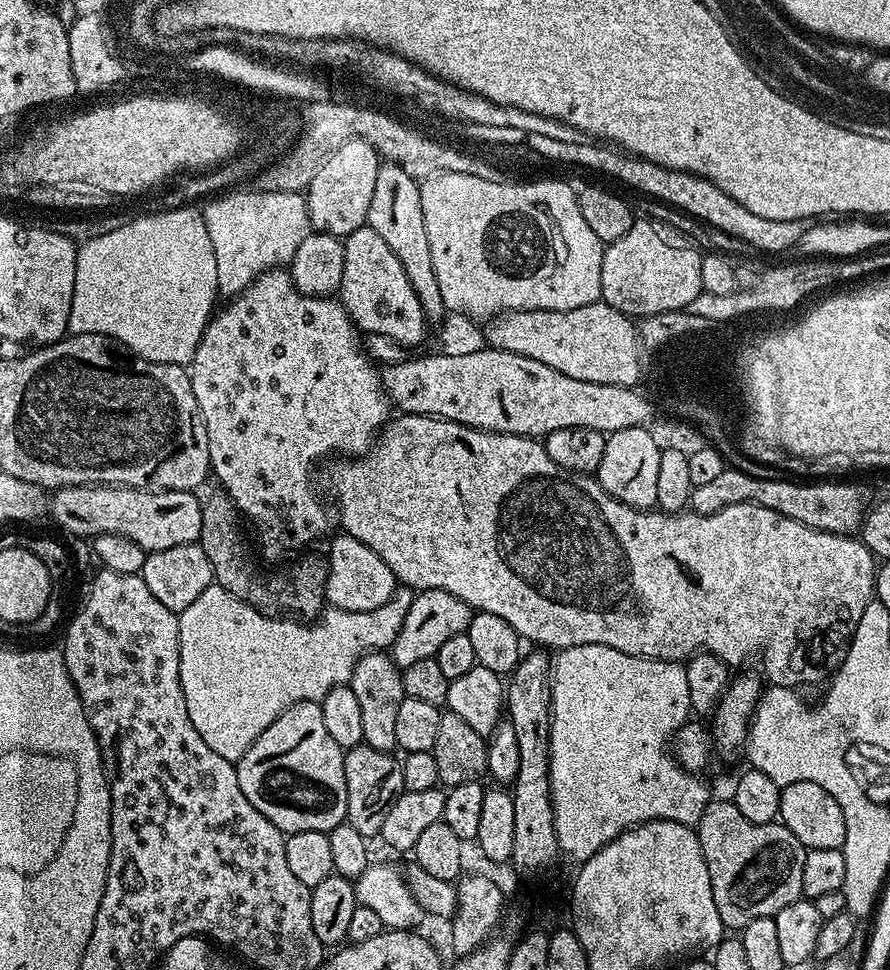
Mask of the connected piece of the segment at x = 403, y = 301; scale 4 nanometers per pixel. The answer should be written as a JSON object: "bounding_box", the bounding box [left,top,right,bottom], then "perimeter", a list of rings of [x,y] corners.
{"bounding_box":[338,226,426,346],"perimeter":[[[369,226],[354,230],[350,235],[343,237],[344,253],[346,254],[346,266],[342,266],[342,282],[338,299],[348,311],[348,317],[356,325],[361,333],[386,334],[394,338],[398,343],[405,346],[420,344],[424,340],[424,326],[426,319],[423,308],[419,305],[418,294],[414,292],[410,281],[406,278],[406,273],[402,268],[402,263],[394,256],[385,239],[376,234]]]}

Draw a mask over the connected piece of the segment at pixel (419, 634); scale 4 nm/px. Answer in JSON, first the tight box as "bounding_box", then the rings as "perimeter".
{"bounding_box":[391,588,474,670],"perimeter":[[[425,588],[417,591],[412,597],[402,628],[391,644],[392,661],[403,670],[406,666],[414,666],[414,662],[422,662],[422,658],[435,656],[438,650],[442,650],[442,642],[454,638],[454,634],[468,631],[473,615],[474,609],[470,605],[446,590]]]}

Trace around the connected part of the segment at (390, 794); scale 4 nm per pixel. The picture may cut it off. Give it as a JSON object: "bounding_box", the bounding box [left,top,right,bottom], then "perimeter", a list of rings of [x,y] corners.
{"bounding_box":[344,744,404,838],"perimeter":[[[359,744],[353,748],[347,749],[344,754],[344,769],[346,770],[346,798],[348,799],[348,818],[347,823],[354,826],[354,830],[358,830],[358,834],[362,834],[366,838],[379,837],[382,830],[382,822],[386,819],[388,807],[399,798],[401,792],[404,791],[404,783],[402,782],[402,763],[391,752],[383,752],[382,750],[374,750],[369,744]]]}

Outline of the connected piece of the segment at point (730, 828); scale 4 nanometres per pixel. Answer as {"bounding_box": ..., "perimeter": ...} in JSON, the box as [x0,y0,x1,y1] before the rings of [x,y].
{"bounding_box":[694,799,809,930],"perimeter":[[[713,799],[694,831],[710,874],[714,906],[718,906],[725,929],[743,930],[754,918],[775,918],[782,906],[804,896],[802,866],[806,866],[809,849],[782,822],[750,822],[731,799]]]}

